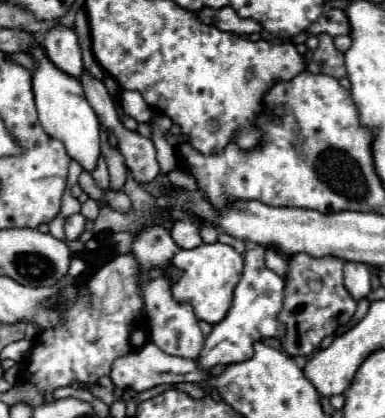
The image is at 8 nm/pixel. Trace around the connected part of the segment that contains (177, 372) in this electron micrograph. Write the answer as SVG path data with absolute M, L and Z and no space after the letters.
M153 342L145 344L141 350L137 352L131 352L123 358L117 358L115 364L113 364L113 370L111 370L111 380L127 390L135 390L135 392L145 392L145 390L151 390L155 386L163 386L163 384L179 384L179 382L201 382L209 376L215 376L223 370L225 366L215 366L213 370L205 372L205 370L199 370L197 368L197 362L195 360L187 360L187 358L179 358L179 356L169 356L165 352L161 352Z

